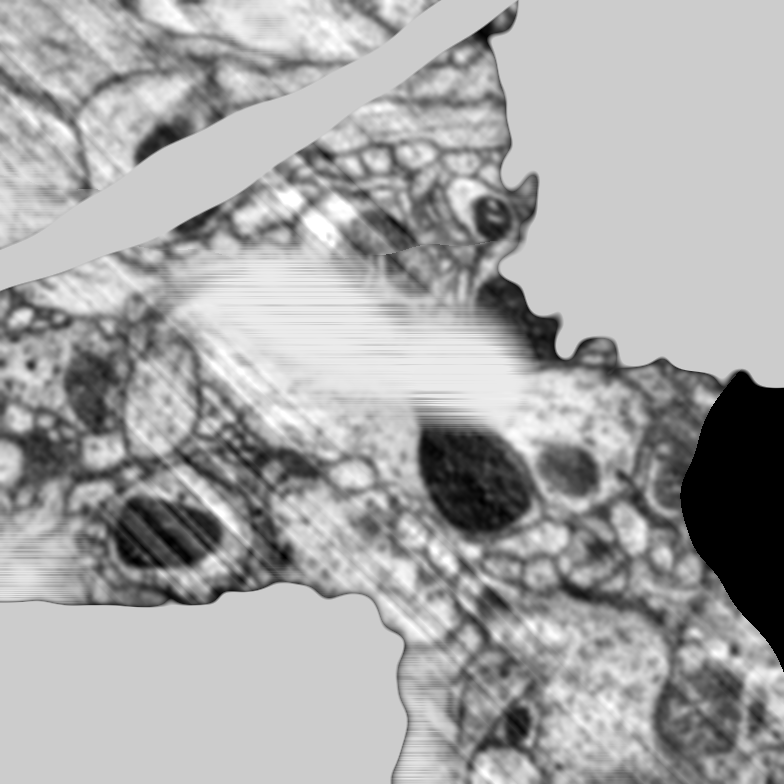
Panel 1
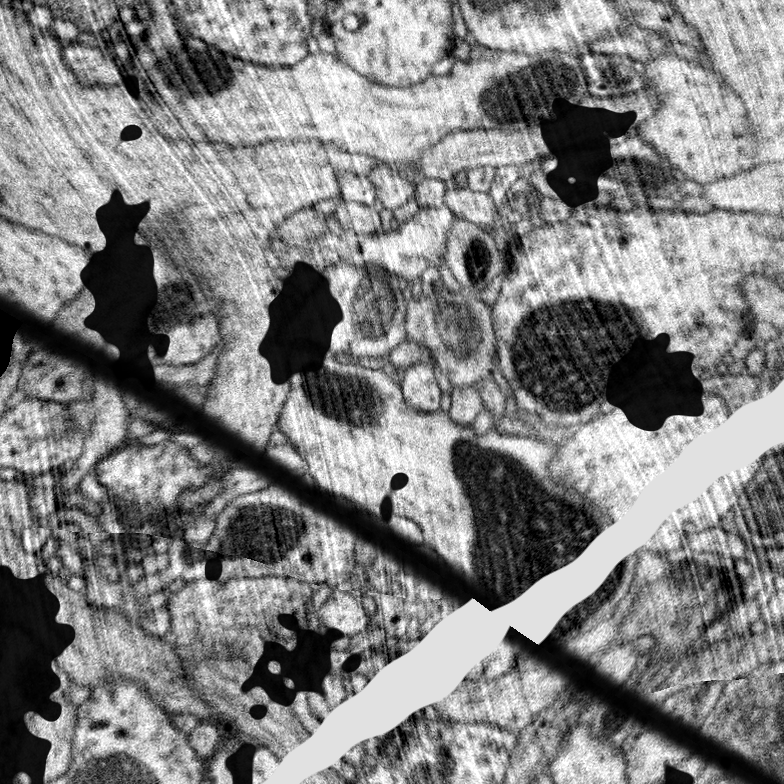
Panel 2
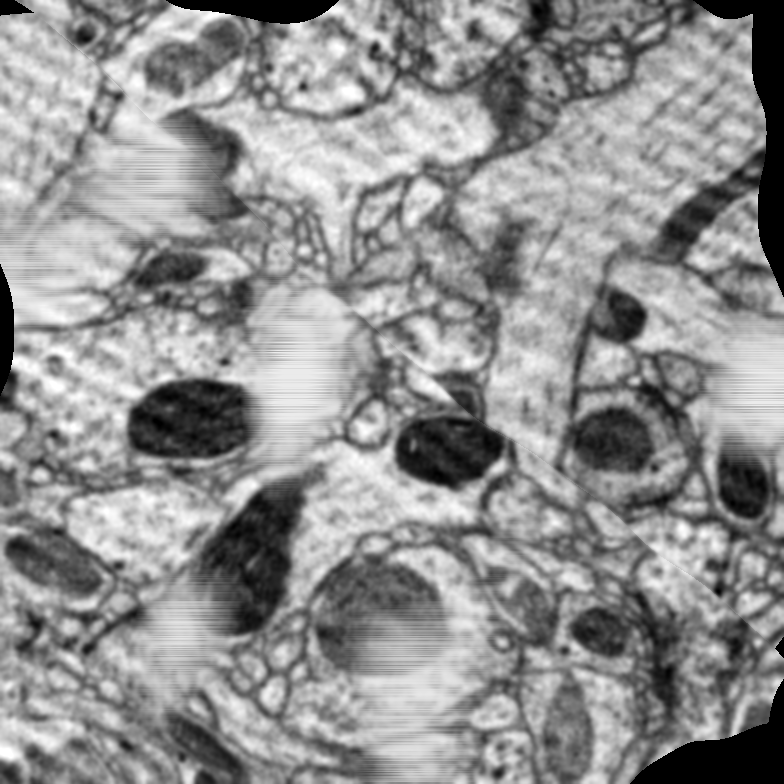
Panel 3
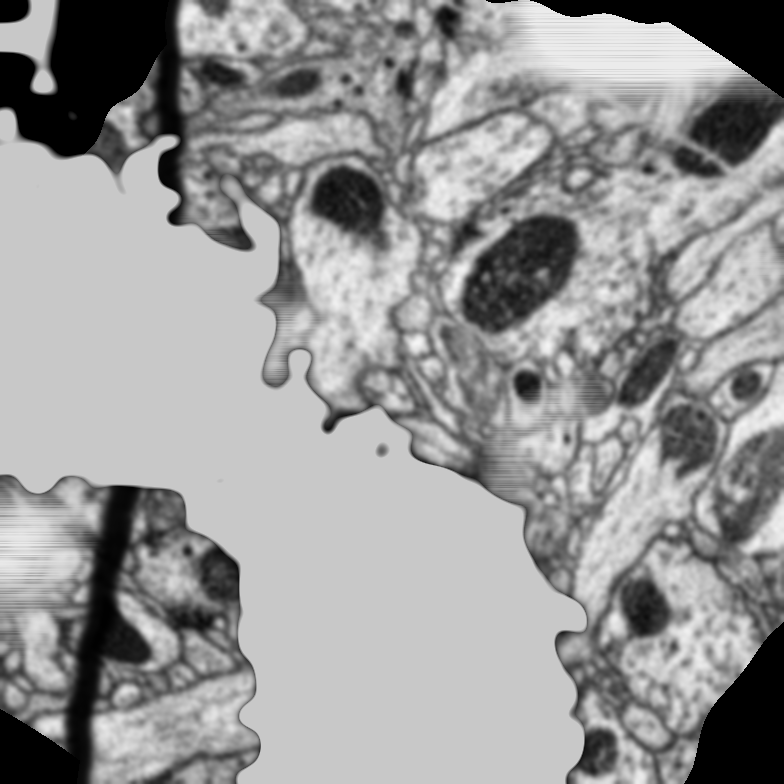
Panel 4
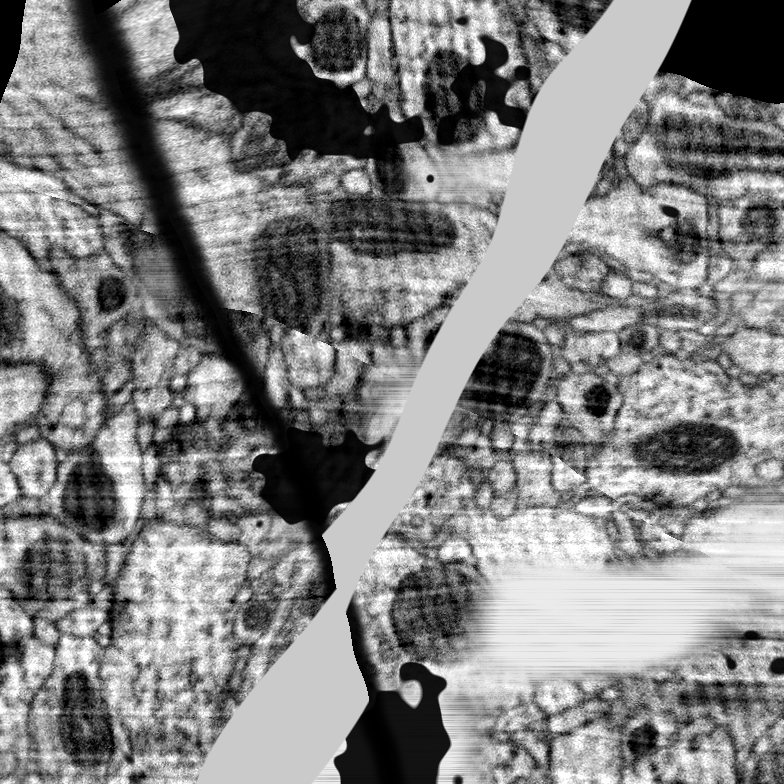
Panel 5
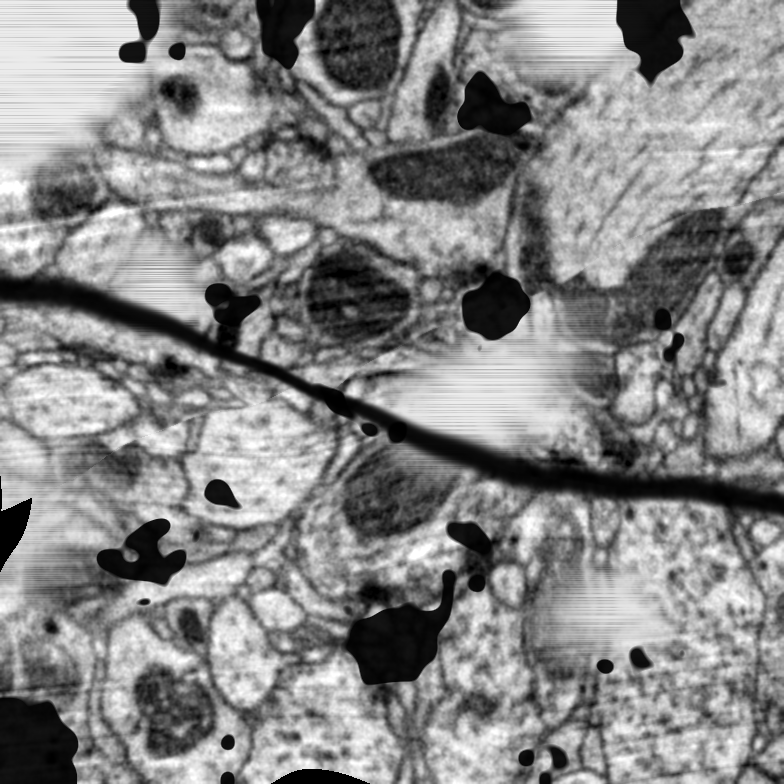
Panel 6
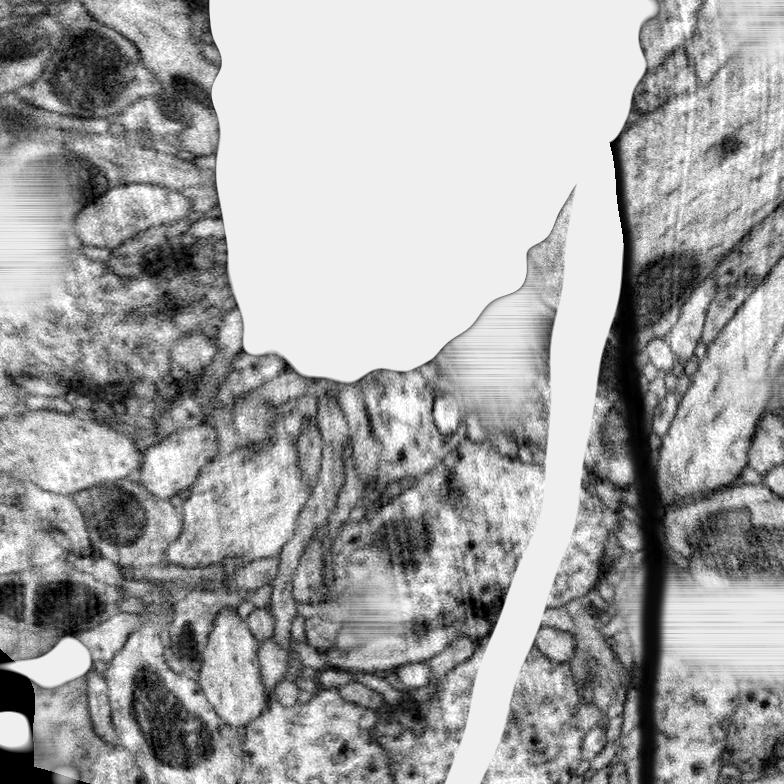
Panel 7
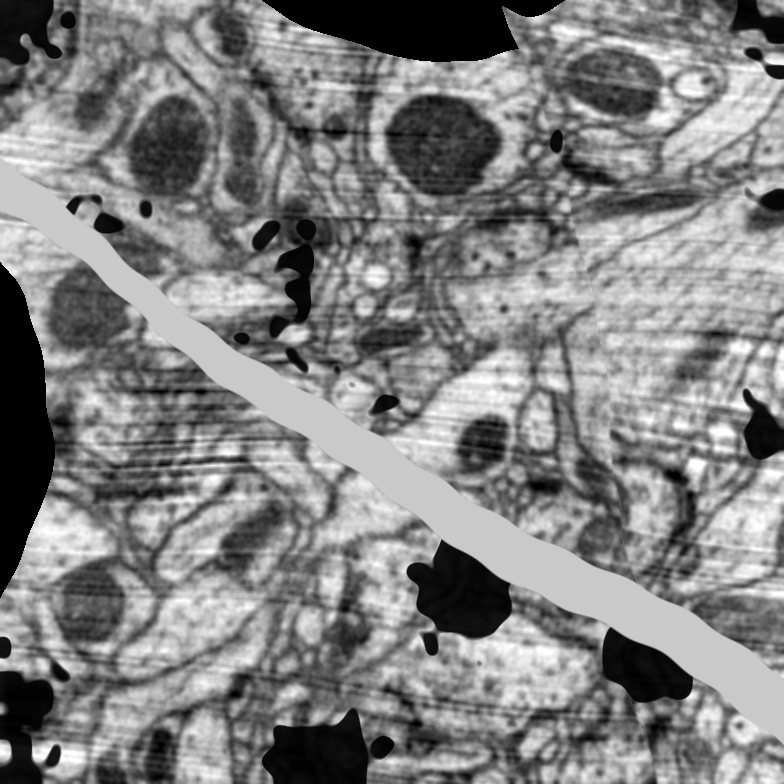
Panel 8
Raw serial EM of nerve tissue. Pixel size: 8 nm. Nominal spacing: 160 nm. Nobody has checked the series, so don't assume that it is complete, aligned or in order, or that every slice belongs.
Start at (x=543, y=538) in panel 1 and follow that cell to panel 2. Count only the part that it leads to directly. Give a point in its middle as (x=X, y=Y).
(x=589, y=644)

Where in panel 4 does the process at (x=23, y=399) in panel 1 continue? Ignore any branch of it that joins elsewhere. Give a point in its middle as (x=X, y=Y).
(x=187, y=574)

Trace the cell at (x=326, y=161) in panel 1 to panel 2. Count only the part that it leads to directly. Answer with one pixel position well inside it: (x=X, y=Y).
(x=348, y=216)

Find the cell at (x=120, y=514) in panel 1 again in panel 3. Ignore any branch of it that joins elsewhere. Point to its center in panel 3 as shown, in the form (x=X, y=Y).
(x=591, y=634)

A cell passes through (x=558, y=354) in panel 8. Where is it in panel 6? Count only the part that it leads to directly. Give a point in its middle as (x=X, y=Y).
(x=546, y=326)

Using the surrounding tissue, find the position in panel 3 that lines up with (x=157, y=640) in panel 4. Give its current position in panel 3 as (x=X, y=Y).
(x=702, y=420)

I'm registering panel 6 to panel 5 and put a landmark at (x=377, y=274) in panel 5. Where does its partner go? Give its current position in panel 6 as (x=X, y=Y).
(x=464, y=223)

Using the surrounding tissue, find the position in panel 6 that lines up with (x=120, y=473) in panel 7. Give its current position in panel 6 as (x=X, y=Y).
(x=92, y=422)

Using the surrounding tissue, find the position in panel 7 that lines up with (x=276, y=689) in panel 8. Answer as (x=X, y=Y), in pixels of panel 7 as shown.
(x=291, y=571)

